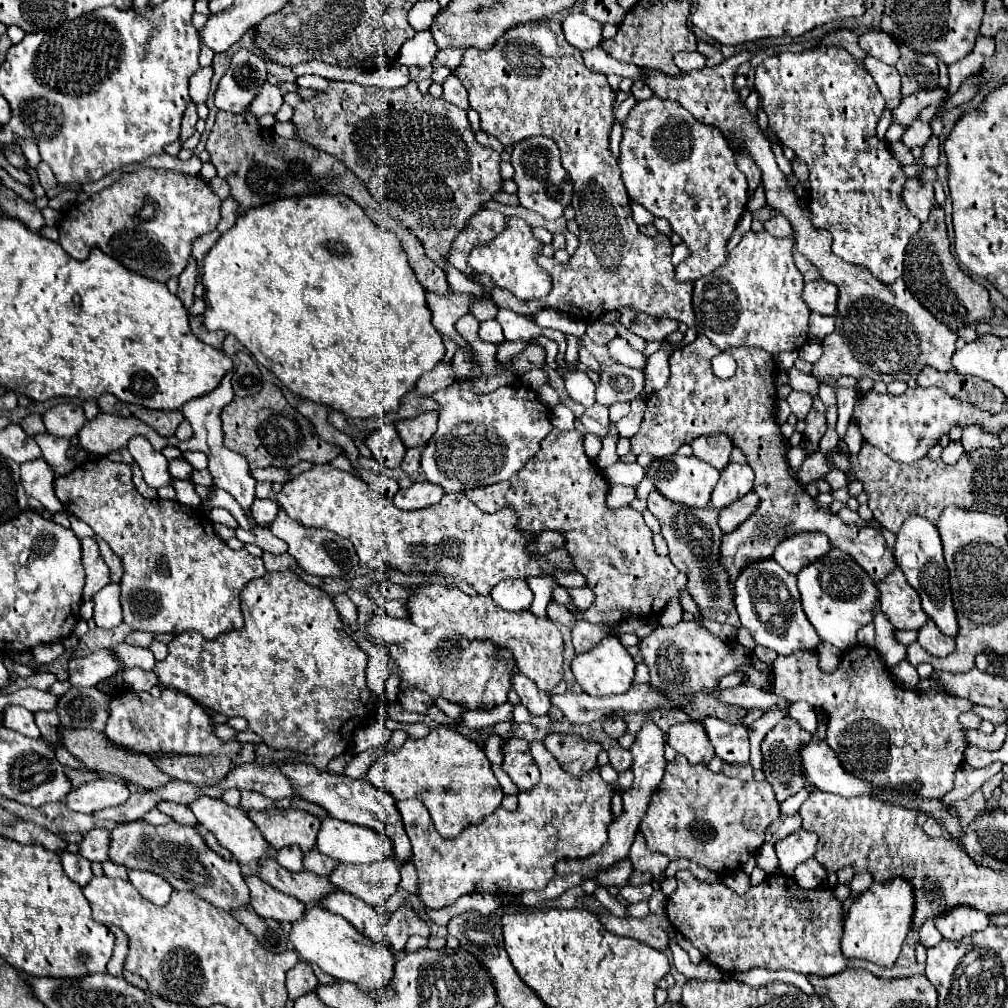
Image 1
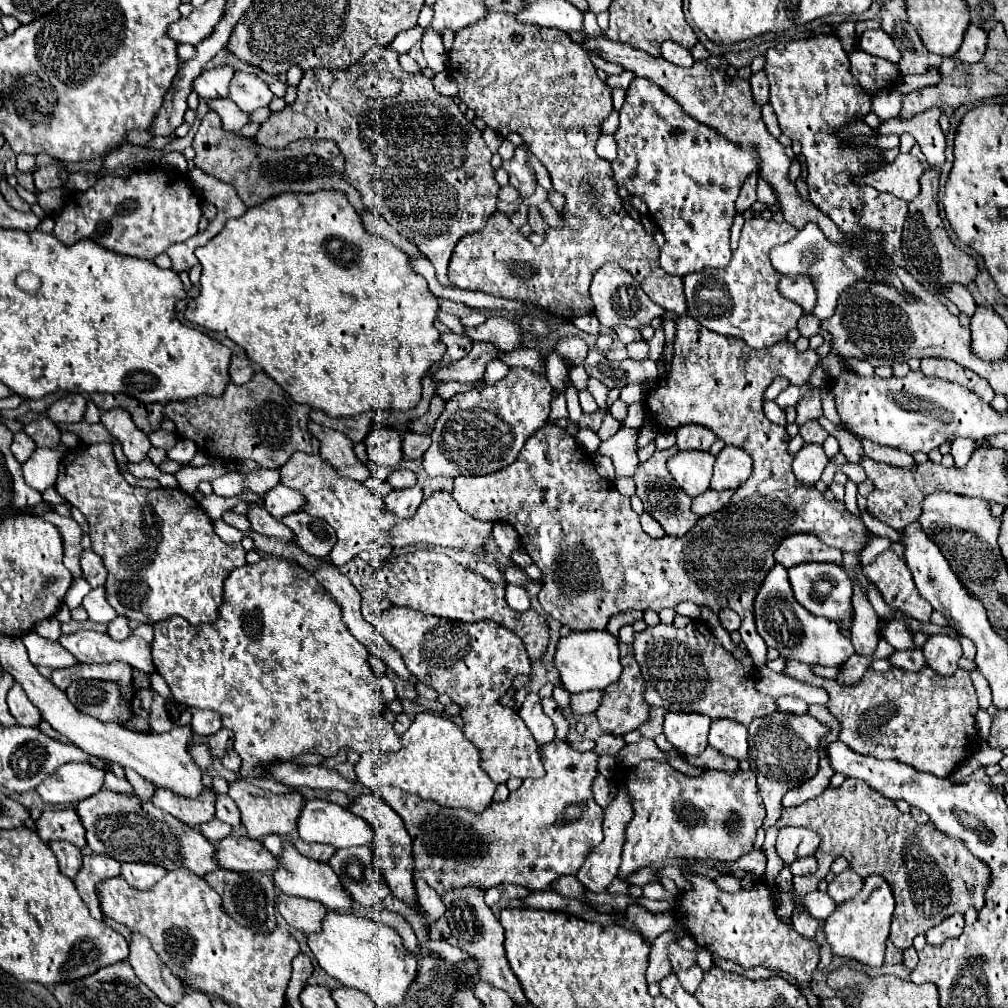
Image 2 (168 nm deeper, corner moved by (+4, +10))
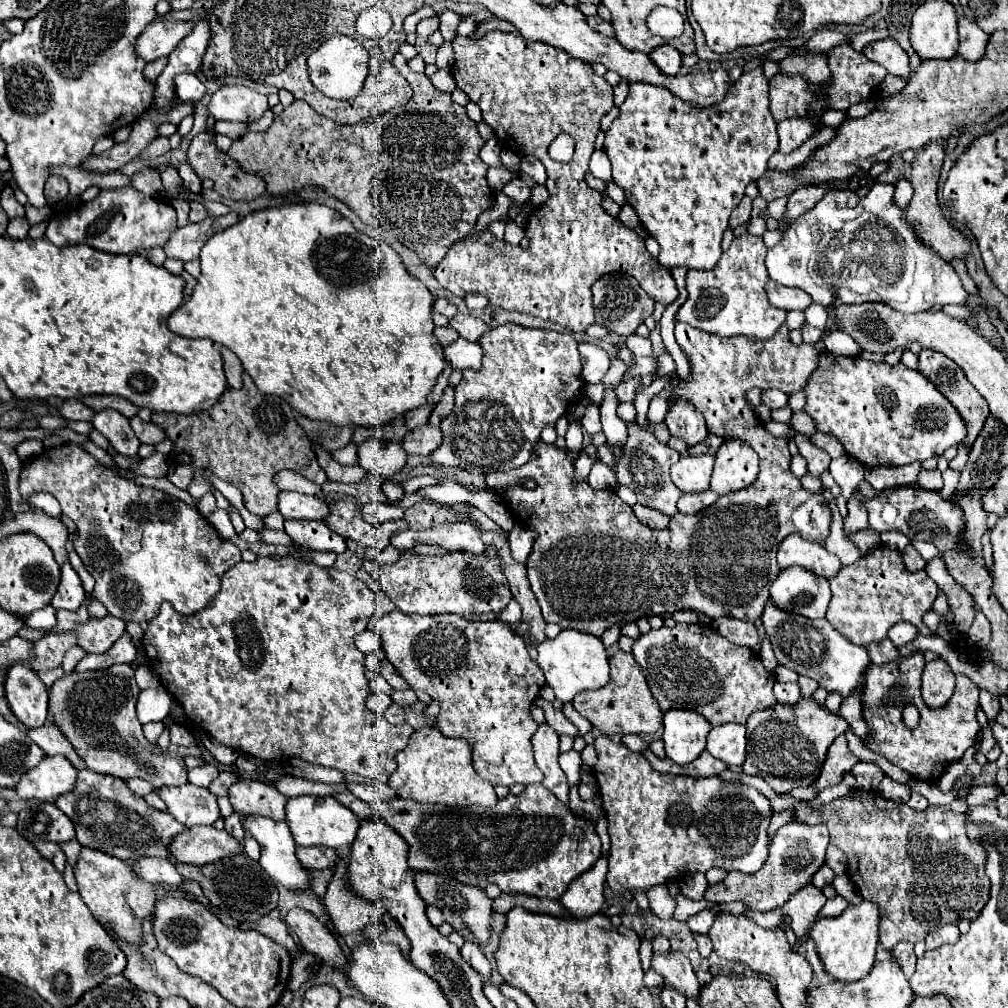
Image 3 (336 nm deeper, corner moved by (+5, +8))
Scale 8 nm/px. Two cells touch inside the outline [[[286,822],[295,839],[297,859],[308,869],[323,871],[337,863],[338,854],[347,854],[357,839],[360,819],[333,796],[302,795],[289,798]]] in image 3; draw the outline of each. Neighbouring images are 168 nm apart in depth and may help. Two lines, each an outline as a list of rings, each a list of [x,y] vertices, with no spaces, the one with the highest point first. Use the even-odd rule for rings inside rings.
[[[302,795],[289,798],[285,808],[286,822],[300,847],[323,846],[347,854],[357,839],[360,819],[333,796]]]
[[[312,846],[296,847],[297,859],[308,869],[323,871],[337,863],[339,851],[331,847]]]

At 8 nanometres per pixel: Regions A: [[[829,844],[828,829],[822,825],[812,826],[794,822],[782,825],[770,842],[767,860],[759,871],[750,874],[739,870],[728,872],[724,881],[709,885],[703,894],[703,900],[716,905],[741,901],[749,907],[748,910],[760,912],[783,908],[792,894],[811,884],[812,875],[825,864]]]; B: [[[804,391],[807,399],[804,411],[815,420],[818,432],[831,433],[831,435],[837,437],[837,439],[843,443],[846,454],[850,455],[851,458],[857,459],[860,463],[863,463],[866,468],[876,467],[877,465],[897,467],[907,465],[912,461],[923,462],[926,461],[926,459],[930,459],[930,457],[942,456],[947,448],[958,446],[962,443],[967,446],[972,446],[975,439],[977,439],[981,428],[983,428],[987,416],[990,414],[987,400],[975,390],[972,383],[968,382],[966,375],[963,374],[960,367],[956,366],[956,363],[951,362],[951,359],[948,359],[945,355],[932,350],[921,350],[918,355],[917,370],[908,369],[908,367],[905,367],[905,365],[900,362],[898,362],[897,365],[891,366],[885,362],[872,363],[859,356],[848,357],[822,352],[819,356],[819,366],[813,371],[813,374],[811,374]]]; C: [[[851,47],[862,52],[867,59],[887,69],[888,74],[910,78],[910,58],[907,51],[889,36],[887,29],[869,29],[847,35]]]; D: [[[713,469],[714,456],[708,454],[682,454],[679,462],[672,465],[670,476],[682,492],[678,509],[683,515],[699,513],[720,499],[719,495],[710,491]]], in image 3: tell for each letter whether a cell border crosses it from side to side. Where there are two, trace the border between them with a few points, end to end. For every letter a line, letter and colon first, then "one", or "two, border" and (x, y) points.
A: one
B: two, border (917, 370), (938, 389), (962, 416), (967, 431), (964, 442)
C: two, border (890, 36), (868, 43), (862, 51)
D: two, border (709, 490), (695, 492), (682, 494)

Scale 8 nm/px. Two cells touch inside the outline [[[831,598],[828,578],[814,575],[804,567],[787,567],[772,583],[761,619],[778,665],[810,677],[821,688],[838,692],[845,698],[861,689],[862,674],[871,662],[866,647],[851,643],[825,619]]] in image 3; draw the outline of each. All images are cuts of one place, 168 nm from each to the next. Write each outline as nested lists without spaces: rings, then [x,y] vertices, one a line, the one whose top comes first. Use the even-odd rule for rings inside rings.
[[[799,566],[779,572],[770,588],[770,599],[777,607],[808,619],[825,618],[831,598],[828,578]]]
[[[767,598],[761,619],[778,665],[788,667],[798,675],[814,679],[821,688],[829,692],[838,692],[843,698],[861,689],[864,681],[862,674],[871,663],[867,648],[851,643],[840,635],[827,619],[808,619],[785,612],[770,598]]]

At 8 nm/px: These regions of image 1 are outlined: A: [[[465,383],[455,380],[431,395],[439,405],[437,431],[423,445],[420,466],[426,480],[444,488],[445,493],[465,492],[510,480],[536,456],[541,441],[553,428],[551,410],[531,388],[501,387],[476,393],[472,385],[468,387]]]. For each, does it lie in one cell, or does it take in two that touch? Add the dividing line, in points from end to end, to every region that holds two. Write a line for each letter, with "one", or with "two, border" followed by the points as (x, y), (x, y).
A: one

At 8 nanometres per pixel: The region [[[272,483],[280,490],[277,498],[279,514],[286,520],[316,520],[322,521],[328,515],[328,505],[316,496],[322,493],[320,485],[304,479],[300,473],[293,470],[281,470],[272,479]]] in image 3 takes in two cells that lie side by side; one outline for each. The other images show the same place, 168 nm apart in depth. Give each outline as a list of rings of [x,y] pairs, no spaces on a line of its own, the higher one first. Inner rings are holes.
[[[281,470],[272,479],[272,483],[280,491],[295,491],[305,495],[317,496],[322,493],[320,485],[304,479],[300,473],[293,470]]]
[[[288,490],[279,492],[277,508],[286,520],[322,521],[329,511],[328,505],[316,496]]]

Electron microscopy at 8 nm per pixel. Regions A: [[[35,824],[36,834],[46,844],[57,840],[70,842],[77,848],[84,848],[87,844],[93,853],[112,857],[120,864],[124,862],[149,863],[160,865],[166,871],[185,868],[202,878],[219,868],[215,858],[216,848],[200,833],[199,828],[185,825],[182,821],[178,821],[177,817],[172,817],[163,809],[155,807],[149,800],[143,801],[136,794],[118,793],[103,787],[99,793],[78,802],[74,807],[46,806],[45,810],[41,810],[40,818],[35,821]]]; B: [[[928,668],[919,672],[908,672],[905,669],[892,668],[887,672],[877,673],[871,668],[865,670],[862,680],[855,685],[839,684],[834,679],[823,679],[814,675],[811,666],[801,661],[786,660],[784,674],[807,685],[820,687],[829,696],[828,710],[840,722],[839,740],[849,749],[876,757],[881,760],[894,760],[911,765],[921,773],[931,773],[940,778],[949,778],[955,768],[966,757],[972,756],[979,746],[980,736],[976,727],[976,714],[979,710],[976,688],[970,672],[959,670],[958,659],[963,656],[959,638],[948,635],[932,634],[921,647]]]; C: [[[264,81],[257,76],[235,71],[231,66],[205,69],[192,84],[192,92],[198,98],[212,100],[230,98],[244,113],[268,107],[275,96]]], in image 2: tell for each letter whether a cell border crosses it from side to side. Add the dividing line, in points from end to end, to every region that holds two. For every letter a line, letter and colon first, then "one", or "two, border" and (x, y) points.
A: two, border (74, 807), (75, 813), (85, 830), (85, 840), (87, 843)
B: two, border (928, 669), (932, 669), (940, 676), (949, 676), (958, 670)
C: two, border (235, 71), (228, 85), (228, 97)

